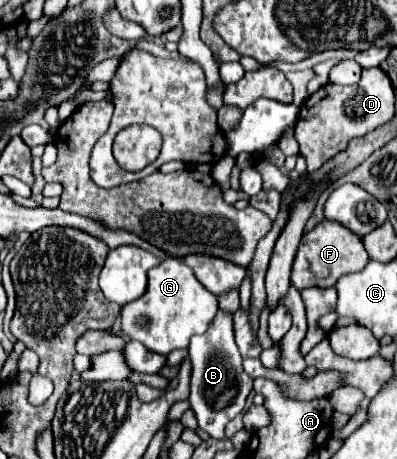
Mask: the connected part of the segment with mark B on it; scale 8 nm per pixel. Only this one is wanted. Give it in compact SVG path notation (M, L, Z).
M219 307L209 329L203 335L191 337L189 359L193 365L189 403L197 415L199 429L207 431L215 439L223 439L225 425L243 411L245 399L253 389L253 379L243 369L243 357L233 337L233 315L229 311Z

